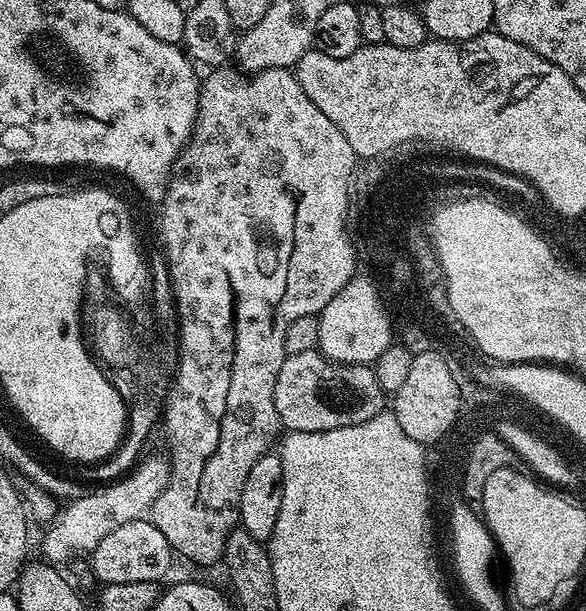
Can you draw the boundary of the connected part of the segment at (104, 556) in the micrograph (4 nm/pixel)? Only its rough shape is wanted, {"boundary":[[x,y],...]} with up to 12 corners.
{"boundary":[[144,518],[102,536],[100,584],[160,582],[174,551]]}

